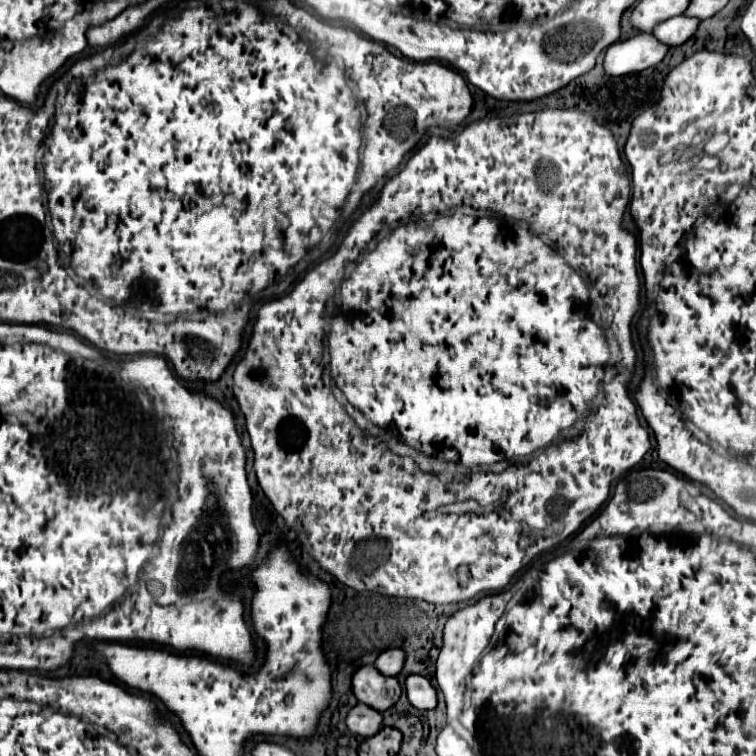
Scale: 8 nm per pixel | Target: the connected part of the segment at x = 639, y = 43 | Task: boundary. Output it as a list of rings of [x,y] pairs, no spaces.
[[[636,34],[626,40],[618,40],[606,48],[604,54],[604,72],[608,76],[622,76],[630,72],[640,72],[650,66],[656,66],[668,46],[662,46],[652,34]]]

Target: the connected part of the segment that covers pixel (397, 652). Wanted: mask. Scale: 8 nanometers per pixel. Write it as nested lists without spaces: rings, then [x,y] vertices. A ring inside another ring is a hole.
[[[390,648],[376,658],[374,668],[384,676],[396,676],[402,664],[404,664],[404,652],[400,648]]]

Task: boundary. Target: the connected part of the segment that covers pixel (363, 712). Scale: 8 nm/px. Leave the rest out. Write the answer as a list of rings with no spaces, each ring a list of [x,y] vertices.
[[[356,704],[346,716],[346,726],[352,734],[368,738],[382,728],[382,714],[366,704]]]

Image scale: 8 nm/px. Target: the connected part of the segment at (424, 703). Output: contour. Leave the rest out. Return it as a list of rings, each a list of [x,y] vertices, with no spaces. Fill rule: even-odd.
[[[412,674],[406,678],[406,694],[414,708],[418,710],[432,710],[436,708],[436,690],[424,676]]]

